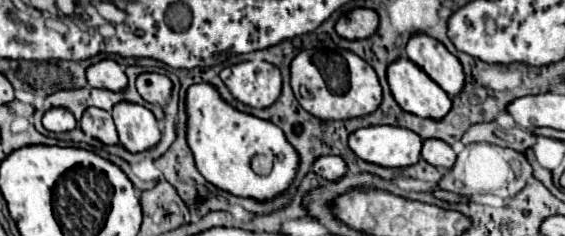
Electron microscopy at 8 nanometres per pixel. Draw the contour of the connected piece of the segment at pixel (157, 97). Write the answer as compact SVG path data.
M141 73L135 81L135 87L139 91L139 95L147 101L147 103L155 103L165 107L169 97L171 97L171 81L165 75L159 73Z

